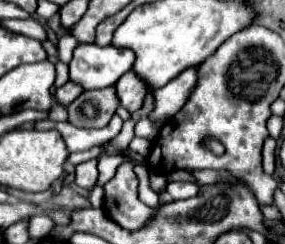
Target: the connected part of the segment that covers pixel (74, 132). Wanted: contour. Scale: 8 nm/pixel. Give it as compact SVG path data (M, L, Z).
M115 115L111 119L111 123L105 125L103 129L81 129L81 127L71 125L71 123L57 123L57 121L51 121L51 119L37 121L35 129L39 129L39 131L45 131L45 129L59 131L61 137L65 139L65 143L67 143L67 149L71 153L75 153L75 151L87 151L95 145L103 145L103 143L111 141L115 135L119 135L121 117Z

